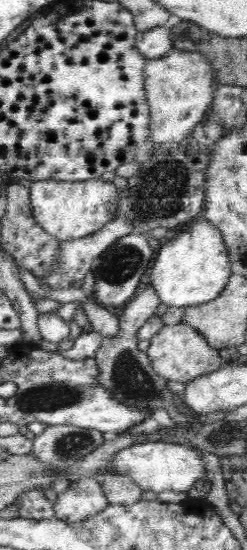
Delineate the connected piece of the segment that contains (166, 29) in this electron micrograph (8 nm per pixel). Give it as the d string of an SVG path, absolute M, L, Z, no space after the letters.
M174 19L152 29L139 31L136 36L136 47L150 59L166 55L173 47L173 22Z

